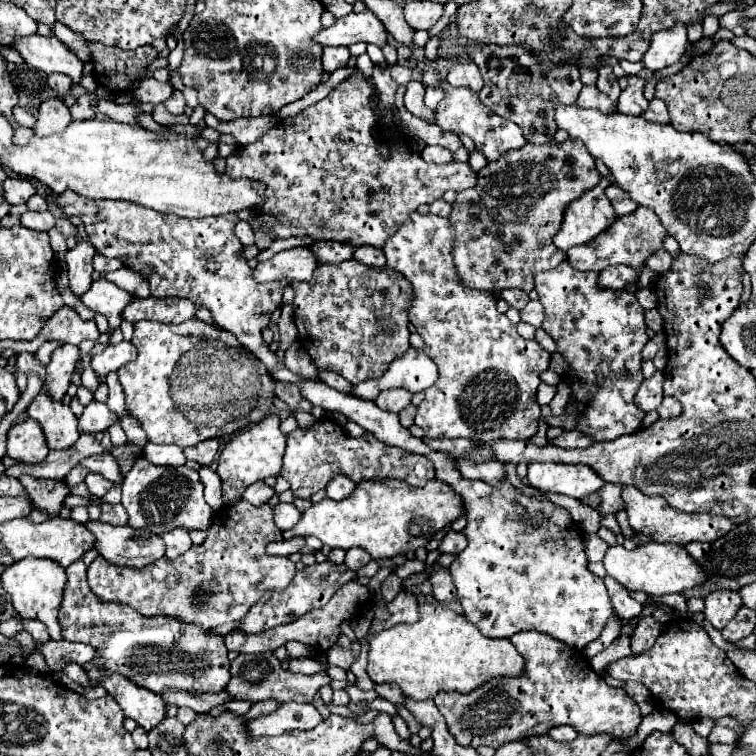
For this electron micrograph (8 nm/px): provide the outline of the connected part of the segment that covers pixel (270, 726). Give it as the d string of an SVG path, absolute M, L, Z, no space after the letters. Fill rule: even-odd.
M286 702L280 704L272 714L252 718L246 728L252 738L262 736L280 736L282 732L290 730L312 730L322 722L320 712L312 704L298 704Z

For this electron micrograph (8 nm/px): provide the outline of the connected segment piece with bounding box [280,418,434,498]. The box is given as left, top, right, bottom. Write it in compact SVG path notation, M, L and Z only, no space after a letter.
M320 418L308 430L294 430L292 434L288 434L280 476L290 482L290 490L294 496L310 498L318 490L326 488L326 484L336 474L352 478L354 484L372 478L398 478L410 482L412 486L424 486L428 480L434 478L434 466L428 462L428 458L422 458L418 454L406 454L400 448L382 444L370 432L358 438L346 436L344 428L334 418Z

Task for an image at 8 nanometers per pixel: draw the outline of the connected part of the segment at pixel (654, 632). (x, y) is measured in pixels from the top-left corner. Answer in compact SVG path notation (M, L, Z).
M644 616L638 622L634 634L630 636L630 640L632 640L632 652L634 654L640 654L640 652L652 648L652 644L660 636L660 632L662 632L662 626L652 616Z

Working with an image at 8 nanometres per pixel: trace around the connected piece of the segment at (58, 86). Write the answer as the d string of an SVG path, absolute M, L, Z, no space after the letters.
M50 74L50 76L48 76L48 84L50 84L50 88L52 88L60 98L64 98L64 96L68 94L68 90L74 86L74 84L70 82L70 78L66 78L64 74Z

